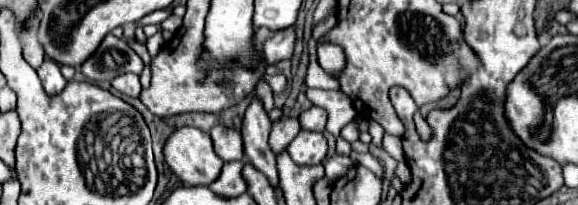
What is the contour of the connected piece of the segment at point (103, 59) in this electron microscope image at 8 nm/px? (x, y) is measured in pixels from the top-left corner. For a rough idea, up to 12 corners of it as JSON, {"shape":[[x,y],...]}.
{"shape":[[115,35],[81,65],[101,83],[143,71],[139,55]]}

